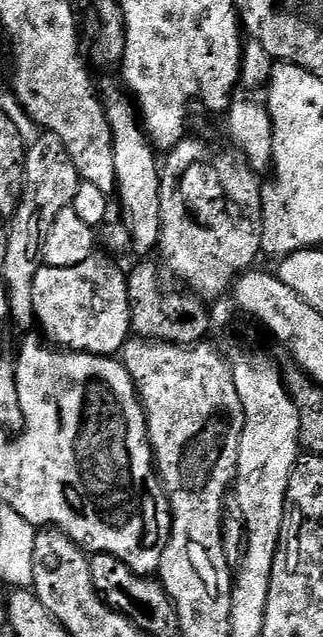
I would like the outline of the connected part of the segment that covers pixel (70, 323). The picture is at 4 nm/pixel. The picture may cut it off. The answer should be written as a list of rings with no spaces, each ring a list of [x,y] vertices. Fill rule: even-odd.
[[[95,252],[88,260],[68,268],[39,265],[34,277],[34,317],[55,345],[73,353],[111,357],[121,351],[132,334],[128,274],[113,262],[113,257],[101,253]]]

